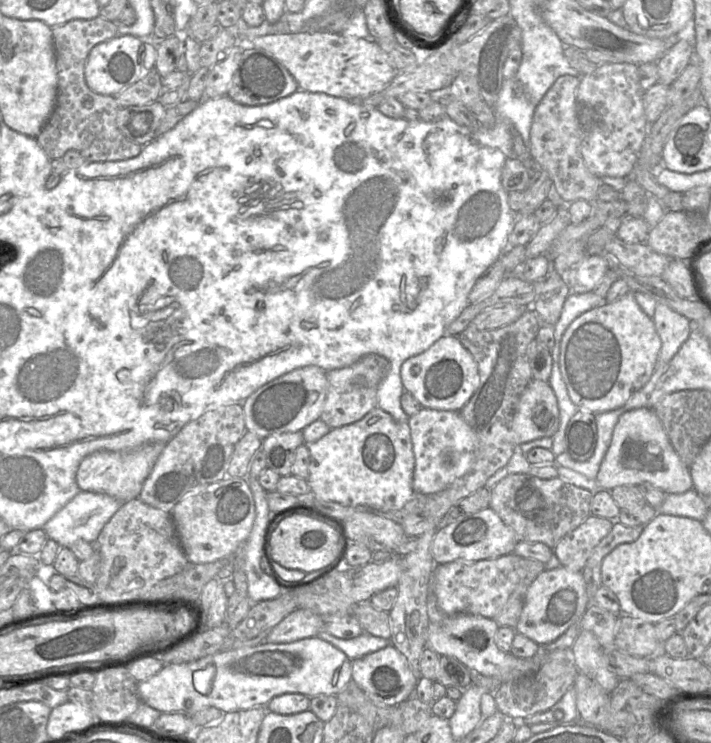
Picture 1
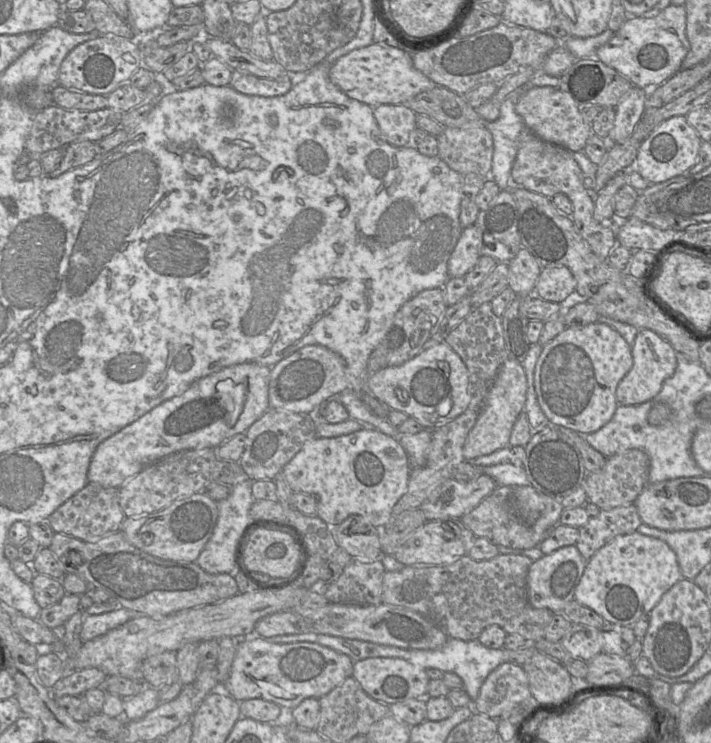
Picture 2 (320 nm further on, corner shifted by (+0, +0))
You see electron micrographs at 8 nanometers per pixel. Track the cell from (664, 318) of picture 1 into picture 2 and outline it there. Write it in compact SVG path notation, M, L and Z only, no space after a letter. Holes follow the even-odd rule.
M640 329L632 345L633 366L616 389L618 405L637 405L653 399L677 367L676 350L662 336L650 329Z

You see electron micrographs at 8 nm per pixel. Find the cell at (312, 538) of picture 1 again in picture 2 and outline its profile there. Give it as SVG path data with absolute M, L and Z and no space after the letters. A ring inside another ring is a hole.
M267 528L250 532L238 553L239 563L244 569L269 578L291 575L298 558L298 547L289 534Z

